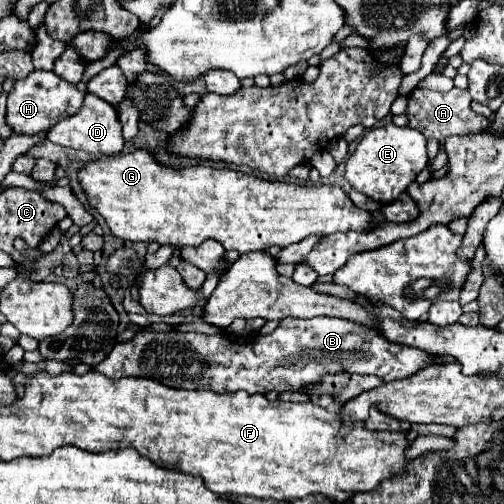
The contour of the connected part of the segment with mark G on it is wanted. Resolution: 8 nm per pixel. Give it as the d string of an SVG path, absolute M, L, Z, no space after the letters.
M136 149L132 153L120 153L120 155L112 155L112 157L100 157L100 159L92 159L88 161L80 171L78 171L78 181L80 181L80 187L82 191L86 193L90 205L104 217L104 221L108 223L112 235L124 239L124 241L158 241L160 245L174 245L174 247L184 247L184 245L200 245L204 243L206 239L216 239L224 245L224 249L236 249L240 253L248 253L248 251L262 251L262 249L268 249L272 245L278 245L278 247L288 247L292 243L298 243L302 241L304 237L308 235L330 235L330 233L336 233L336 231L364 231L366 227L370 227L370 213L364 211L364 209L358 209L350 197L342 191L340 185L296 185L296 183L284 183L284 181L266 181L266 179L260 179L256 175L248 175L248 173L240 173L240 171L234 171L234 169L214 169L214 167L208 167L208 165L192 165L192 167L184 167L184 169L172 169L172 167L166 167L162 163L156 161L156 157L152 155L152 151L146 151L146 149Z

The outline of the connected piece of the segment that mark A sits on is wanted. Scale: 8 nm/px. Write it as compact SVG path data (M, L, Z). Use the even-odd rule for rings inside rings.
M454 87L448 93L430 91L430 89L414 89L408 95L408 125L414 129L420 129L426 139L446 139L450 135L474 135L484 129L488 129L490 119L484 115L478 115L471 109L472 98L468 89Z

